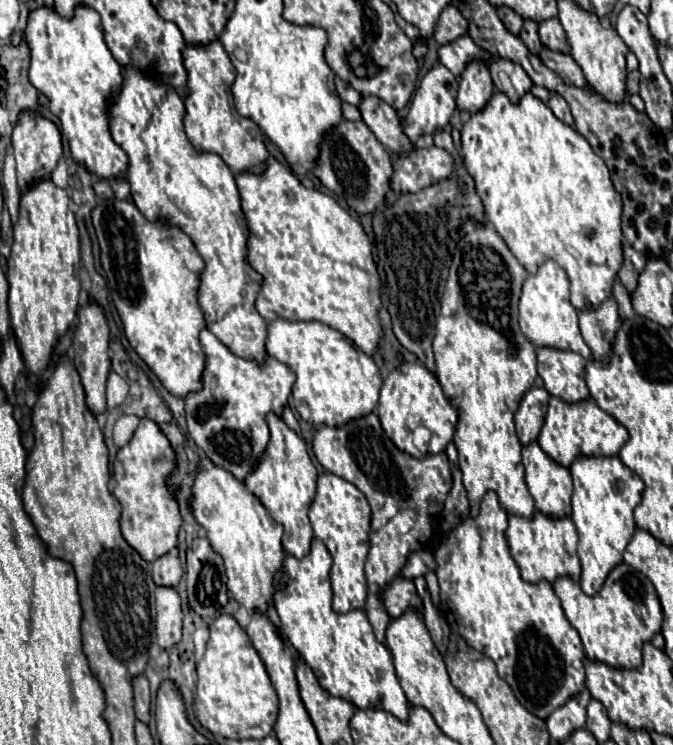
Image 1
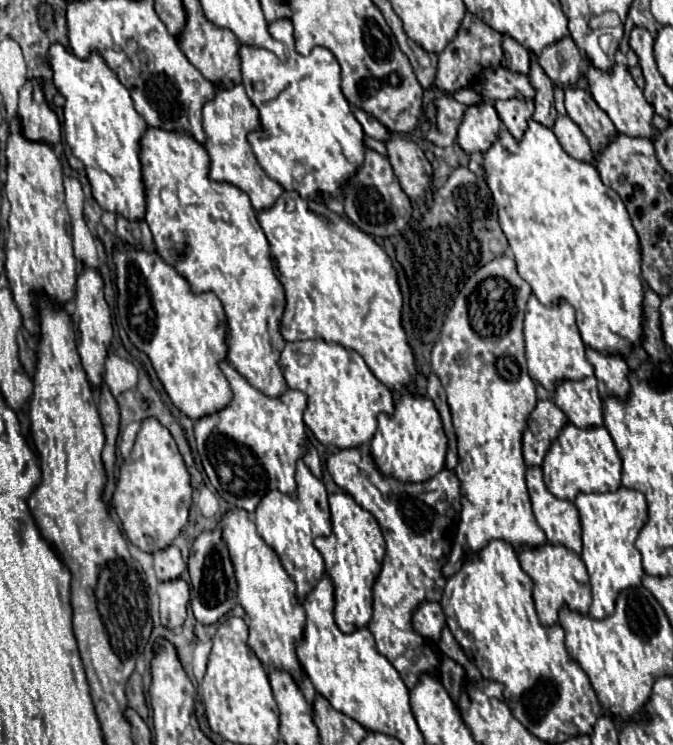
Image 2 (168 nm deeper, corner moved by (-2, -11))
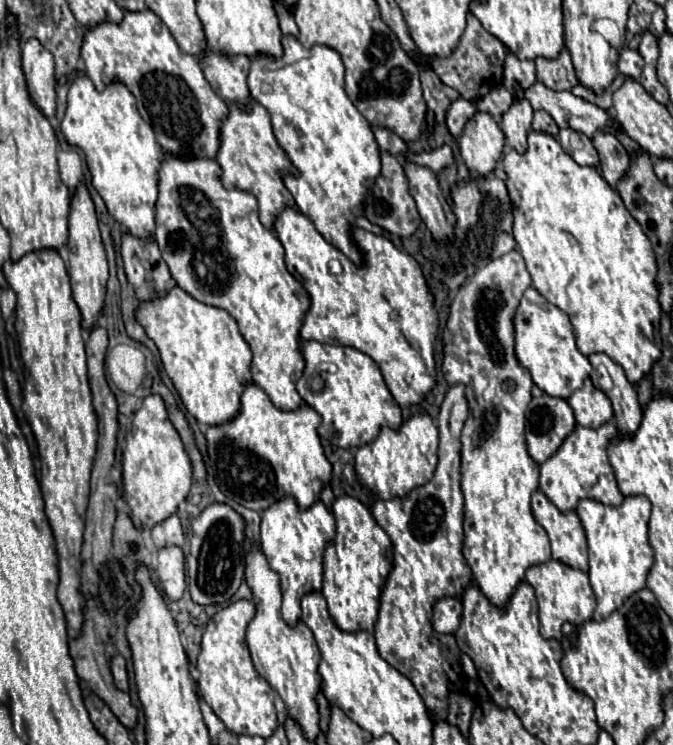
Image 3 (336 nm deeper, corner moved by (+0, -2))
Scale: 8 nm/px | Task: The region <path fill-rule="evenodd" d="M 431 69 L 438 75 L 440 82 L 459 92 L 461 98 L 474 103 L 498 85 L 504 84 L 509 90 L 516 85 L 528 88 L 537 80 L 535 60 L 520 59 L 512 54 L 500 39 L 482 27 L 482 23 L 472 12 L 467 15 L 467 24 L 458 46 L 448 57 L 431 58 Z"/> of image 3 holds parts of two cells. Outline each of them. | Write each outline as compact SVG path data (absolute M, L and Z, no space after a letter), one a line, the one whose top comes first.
M469 12L464 34L460 36L458 46L448 57L431 58L431 69L440 78L440 82L459 92L461 98L474 103L492 91L494 87L503 85L504 59L507 53L504 43L482 27L477 17Z
M507 50L503 67L503 84L511 90L516 85L530 87L537 80L535 60L520 59Z

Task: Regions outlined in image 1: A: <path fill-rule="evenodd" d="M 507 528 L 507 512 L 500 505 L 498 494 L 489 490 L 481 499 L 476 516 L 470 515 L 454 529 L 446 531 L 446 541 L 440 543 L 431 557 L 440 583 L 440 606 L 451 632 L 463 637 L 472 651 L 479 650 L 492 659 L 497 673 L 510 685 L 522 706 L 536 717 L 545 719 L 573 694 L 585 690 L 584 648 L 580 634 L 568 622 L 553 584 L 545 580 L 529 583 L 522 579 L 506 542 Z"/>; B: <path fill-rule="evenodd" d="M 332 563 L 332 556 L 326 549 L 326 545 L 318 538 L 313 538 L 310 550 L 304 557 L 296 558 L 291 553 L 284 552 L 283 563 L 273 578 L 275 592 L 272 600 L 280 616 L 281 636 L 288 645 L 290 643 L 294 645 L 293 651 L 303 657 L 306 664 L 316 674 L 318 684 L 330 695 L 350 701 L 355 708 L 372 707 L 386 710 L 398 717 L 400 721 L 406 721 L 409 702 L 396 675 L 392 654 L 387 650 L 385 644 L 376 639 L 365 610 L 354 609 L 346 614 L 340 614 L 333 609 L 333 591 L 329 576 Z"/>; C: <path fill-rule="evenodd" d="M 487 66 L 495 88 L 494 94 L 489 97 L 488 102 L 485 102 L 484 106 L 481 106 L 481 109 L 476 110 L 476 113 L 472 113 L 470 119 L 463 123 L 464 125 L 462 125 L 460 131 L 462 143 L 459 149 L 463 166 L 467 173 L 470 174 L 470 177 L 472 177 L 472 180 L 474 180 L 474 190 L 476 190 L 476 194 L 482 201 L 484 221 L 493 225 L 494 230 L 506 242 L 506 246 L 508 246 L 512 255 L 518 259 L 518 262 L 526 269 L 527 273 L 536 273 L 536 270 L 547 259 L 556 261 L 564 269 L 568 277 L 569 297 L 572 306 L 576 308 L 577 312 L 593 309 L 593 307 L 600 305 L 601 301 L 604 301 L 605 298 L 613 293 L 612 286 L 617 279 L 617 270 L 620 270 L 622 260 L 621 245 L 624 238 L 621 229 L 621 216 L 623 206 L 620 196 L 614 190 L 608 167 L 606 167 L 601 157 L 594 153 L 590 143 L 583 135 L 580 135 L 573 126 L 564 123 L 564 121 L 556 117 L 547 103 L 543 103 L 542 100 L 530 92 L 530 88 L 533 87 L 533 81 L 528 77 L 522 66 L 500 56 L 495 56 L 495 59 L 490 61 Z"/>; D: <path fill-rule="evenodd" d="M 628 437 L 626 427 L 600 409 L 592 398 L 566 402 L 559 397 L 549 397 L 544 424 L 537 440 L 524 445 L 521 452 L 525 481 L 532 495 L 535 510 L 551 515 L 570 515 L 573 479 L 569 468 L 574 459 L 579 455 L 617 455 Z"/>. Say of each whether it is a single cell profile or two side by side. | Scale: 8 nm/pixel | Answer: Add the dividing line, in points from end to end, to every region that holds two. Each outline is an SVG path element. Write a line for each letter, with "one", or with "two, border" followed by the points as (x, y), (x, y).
A: one
B: one
C: two, border (495, 90), (503, 92), (512, 101), (516, 101), (524, 93), (529, 92)
D: two, border (537, 440), (537, 444), (546, 453), (568, 468)

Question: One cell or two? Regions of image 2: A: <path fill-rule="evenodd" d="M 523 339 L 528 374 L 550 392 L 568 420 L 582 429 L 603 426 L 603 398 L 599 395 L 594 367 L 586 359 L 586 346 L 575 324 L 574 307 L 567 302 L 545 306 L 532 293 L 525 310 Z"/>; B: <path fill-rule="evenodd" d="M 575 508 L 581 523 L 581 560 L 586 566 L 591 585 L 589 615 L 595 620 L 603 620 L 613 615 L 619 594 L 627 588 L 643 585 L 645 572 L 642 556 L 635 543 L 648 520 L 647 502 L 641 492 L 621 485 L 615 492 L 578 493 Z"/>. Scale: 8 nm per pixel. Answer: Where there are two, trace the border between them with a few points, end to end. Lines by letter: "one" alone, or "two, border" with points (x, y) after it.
A: two, border (594, 375), (586, 376), (580, 380), (563, 379), (555, 387), (552, 395)
B: one

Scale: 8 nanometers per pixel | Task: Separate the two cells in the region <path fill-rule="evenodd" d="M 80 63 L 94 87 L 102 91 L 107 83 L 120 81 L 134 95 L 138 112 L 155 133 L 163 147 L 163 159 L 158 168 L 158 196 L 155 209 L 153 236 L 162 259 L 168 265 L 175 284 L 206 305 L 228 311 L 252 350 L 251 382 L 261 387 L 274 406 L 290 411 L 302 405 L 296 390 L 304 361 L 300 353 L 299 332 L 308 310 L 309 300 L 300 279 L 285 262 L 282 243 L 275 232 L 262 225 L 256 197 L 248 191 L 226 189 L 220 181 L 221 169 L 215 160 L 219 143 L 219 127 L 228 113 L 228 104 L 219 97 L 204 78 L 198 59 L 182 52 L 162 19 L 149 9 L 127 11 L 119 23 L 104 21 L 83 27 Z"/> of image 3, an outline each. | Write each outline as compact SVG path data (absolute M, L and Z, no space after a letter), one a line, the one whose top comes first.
M149 9L127 11L119 23L104 21L92 27L83 27L80 63L94 87L102 91L107 83L120 81L134 95L138 112L155 133L156 141L174 155L188 158L215 159L220 147L219 127L228 113L228 104L219 97L204 78L198 59L182 52L162 19Z
M163 150L154 206L155 243L175 284L193 299L224 309L235 319L242 337L252 350L251 382L267 393L274 406L284 411L294 410L303 403L296 390L296 382L304 369L299 332L309 307L306 290L285 262L285 252L275 232L260 222L256 197L248 191L224 188L220 174L221 169L215 159L180 157Z

